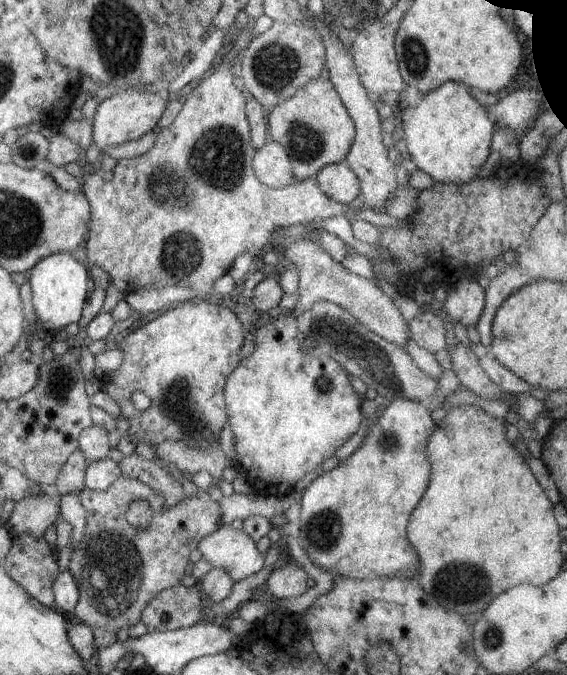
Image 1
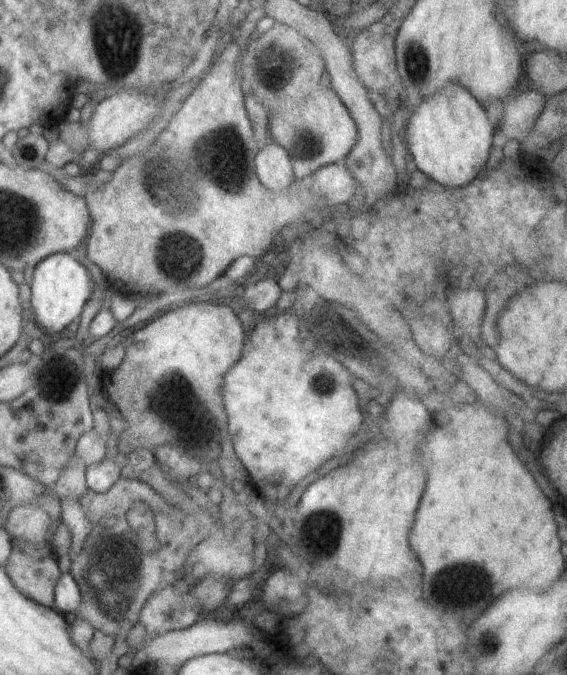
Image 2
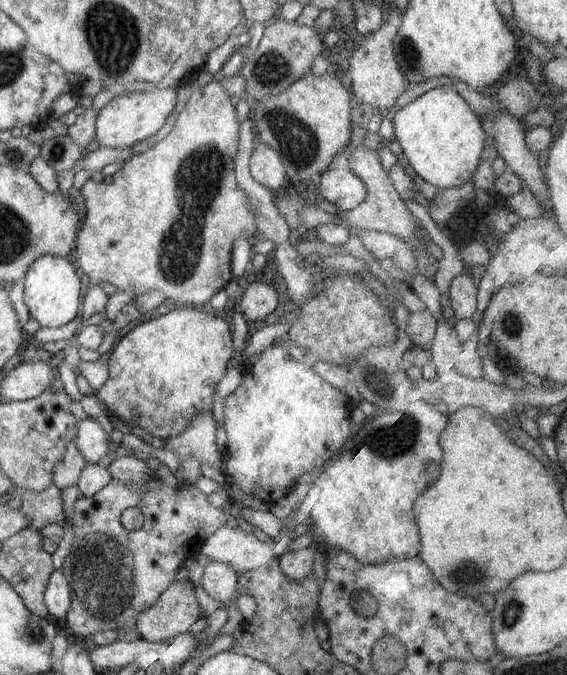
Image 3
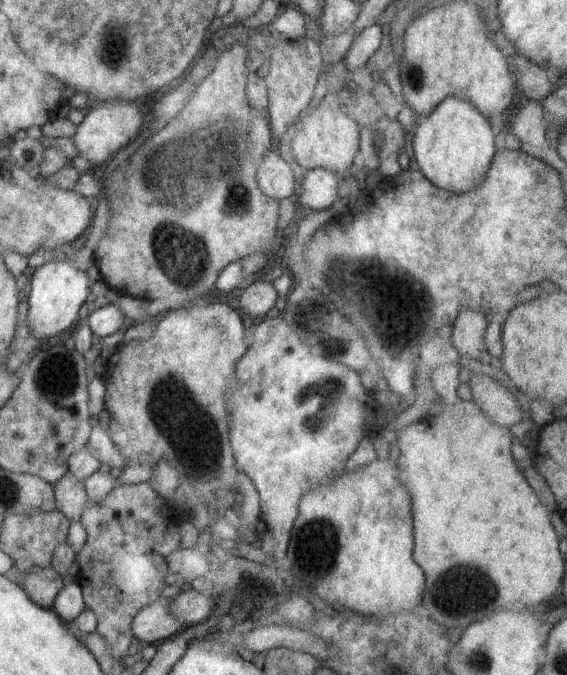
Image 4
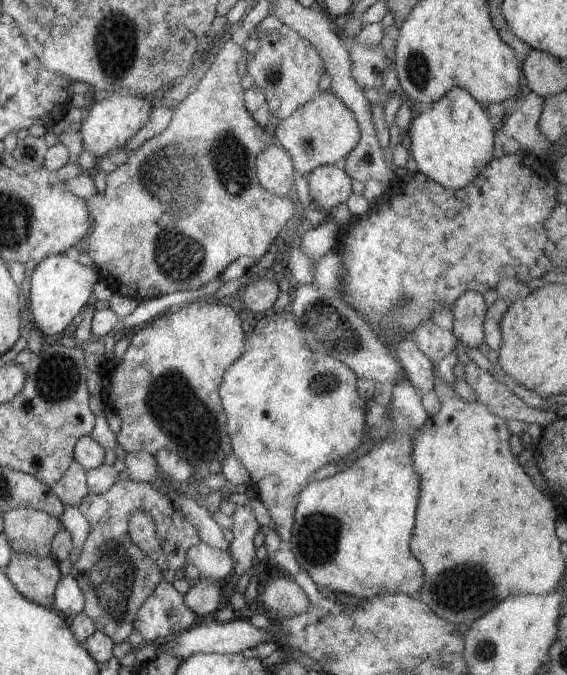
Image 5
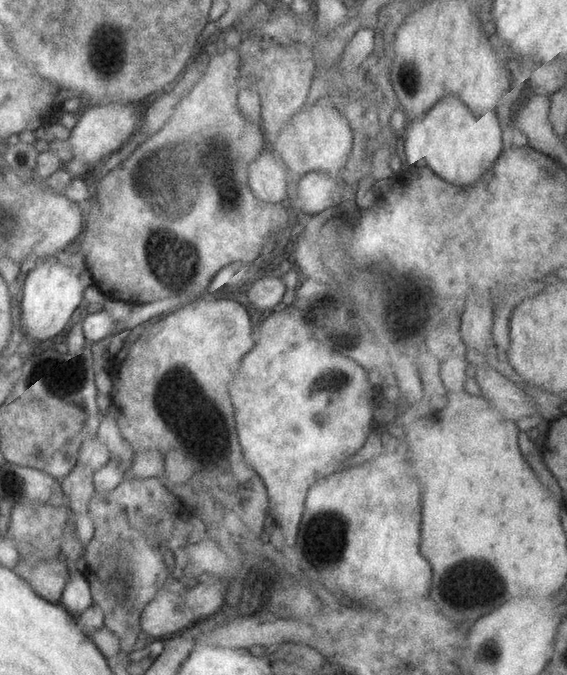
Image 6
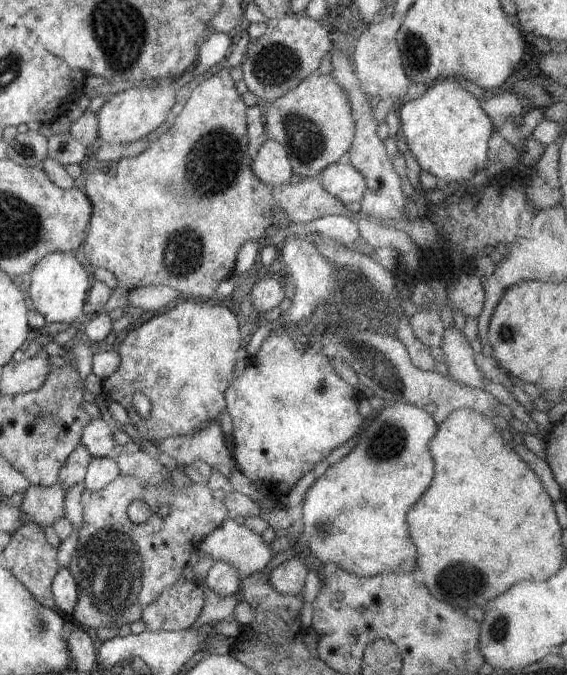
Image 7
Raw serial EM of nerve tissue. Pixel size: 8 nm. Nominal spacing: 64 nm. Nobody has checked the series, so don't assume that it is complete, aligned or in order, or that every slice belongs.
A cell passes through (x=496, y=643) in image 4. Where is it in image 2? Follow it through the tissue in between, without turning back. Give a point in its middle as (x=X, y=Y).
(x=505, y=642)

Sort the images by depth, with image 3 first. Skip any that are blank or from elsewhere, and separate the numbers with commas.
3, 7, 1, 2, 5, 6, 4

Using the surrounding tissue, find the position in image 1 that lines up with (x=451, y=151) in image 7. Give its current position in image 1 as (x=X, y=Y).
(x=451, y=151)

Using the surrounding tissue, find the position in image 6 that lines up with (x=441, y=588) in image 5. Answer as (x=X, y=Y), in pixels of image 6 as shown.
(x=448, y=583)

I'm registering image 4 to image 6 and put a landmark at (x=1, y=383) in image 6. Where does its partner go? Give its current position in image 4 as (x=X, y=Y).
(x=8, y=378)

